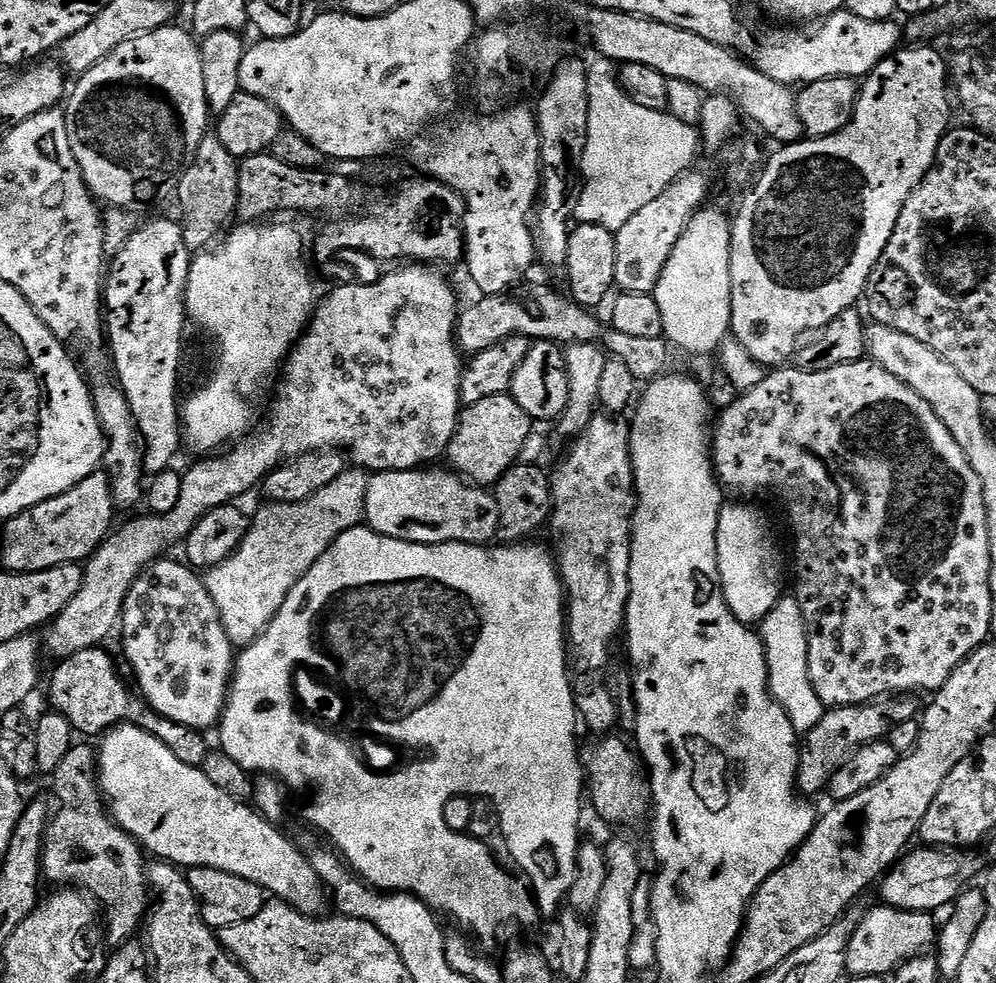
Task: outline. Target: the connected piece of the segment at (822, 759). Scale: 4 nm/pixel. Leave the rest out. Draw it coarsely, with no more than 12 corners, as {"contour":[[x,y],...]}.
{"contour":[[912,694],[824,711],[800,744],[799,791],[823,793],[862,746],[917,719]]}

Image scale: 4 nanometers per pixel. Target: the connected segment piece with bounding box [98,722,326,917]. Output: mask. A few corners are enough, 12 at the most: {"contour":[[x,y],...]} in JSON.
{"contour":[[154,734],[98,744],[110,815],[145,853],[325,911],[307,855]]}

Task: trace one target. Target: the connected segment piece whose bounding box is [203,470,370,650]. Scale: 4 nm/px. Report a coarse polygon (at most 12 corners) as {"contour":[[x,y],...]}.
{"contour":[[367,471],[265,503],[203,577],[237,649],[366,516]]}

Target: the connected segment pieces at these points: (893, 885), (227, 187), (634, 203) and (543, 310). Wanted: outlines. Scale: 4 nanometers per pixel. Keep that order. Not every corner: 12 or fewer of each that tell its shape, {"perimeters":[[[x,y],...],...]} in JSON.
{"perimeters":[[[913,847],[883,877],[883,903],[936,914],[973,883],[968,850]],[[204,136],[174,193],[190,254],[236,212],[237,157]],[[588,64],[574,216],[626,226],[693,167],[698,132]],[[552,288],[479,297],[456,322],[463,351],[511,336],[595,344],[597,313]]]}

